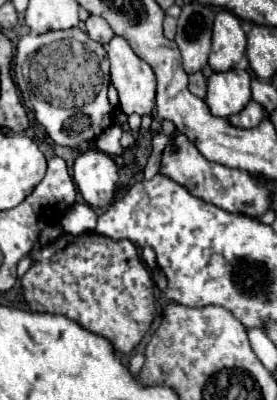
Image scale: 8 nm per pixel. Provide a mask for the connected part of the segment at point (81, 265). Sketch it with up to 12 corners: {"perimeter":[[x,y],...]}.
{"perimeter":[[130,240],[34,244],[32,312],[66,316],[122,354],[156,312]]}

